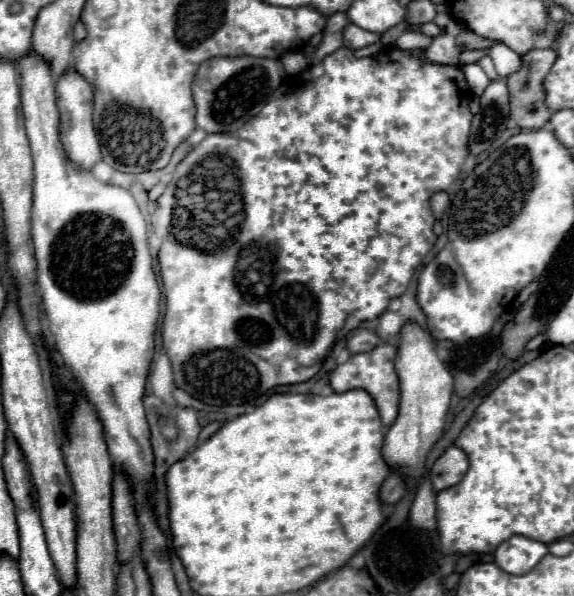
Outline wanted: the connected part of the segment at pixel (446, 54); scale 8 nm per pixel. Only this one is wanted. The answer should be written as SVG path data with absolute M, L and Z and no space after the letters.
M451 18L451 24L447 28L447 32L439 38L433 40L431 48L427 48L427 52L423 54L423 58L427 62L433 64L445 64L445 66L457 66L459 64L459 48L455 46L455 36L459 34L459 30L463 30L465 26L457 20Z

